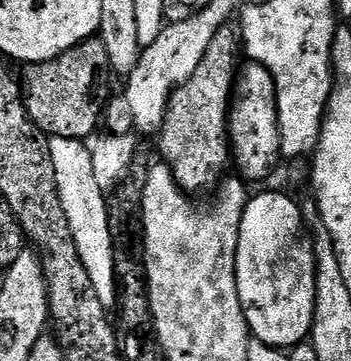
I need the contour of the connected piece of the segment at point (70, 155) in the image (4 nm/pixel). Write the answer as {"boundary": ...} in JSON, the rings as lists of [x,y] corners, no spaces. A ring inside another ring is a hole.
{"boundary":[[[50,138],[52,162],[56,172],[58,196],[72,230],[79,258],[87,268],[92,284],[106,309],[119,303],[119,285],[114,272],[114,236],[111,234],[109,201],[95,170],[94,155],[83,140]]]}

